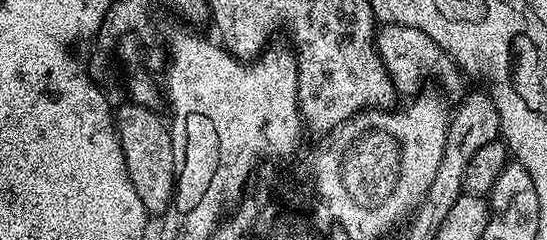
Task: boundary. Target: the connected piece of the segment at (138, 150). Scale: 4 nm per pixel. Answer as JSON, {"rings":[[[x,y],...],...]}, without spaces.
{"rings":[[[125,103],[114,113],[116,137],[126,159],[126,171],[142,207],[149,215],[163,215],[174,204],[176,196],[176,174],[178,172],[178,145],[169,122],[159,117],[155,108],[148,108],[133,103]]]}

